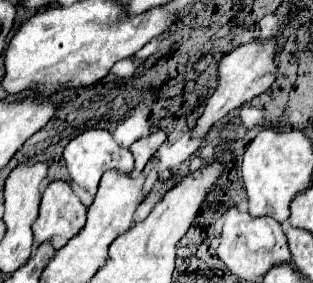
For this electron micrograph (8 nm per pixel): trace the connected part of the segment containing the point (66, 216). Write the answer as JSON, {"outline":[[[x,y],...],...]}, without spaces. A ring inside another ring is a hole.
{"outline":[[[51,182],[39,206],[39,216],[33,222],[35,248],[49,242],[53,248],[65,246],[85,226],[87,208],[79,202],[67,182]]]}

